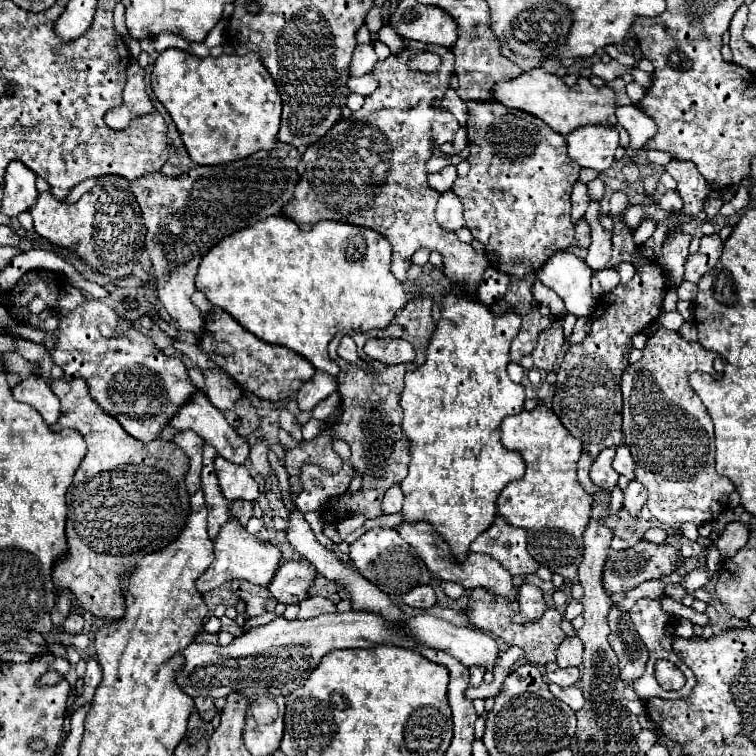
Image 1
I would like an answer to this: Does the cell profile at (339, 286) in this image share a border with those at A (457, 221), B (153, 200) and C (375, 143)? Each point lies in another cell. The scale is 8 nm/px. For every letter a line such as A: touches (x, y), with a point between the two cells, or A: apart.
A: apart
B: touches (222, 240)
C: touches (355, 224)

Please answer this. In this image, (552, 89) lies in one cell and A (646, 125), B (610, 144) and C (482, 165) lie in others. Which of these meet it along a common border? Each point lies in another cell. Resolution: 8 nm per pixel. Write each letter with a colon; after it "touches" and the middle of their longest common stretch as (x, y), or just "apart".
A: touches (615, 115)
B: touches (591, 123)
C: touches (529, 113)

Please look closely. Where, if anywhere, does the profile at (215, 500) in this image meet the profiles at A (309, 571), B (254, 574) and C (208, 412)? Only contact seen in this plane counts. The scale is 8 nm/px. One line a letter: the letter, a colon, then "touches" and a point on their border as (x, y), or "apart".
A: apart
B: touches (221, 527)
C: touches (212, 447)

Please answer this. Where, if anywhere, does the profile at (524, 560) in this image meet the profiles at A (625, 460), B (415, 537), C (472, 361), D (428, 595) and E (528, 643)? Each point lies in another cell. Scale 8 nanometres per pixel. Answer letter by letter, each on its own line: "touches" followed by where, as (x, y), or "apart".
A: apart
B: touches (494, 559)
C: touches (483, 531)
D: apart
E: apart

